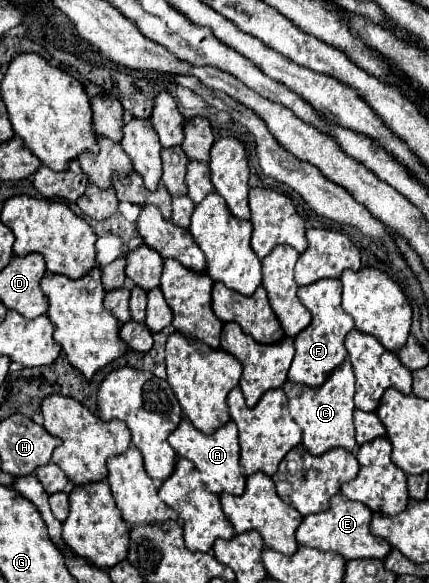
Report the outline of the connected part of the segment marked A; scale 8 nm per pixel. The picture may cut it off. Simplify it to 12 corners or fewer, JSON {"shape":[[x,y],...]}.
{"shape":[[184,417],[168,437],[210,493],[242,495],[238,429],[204,435]]}

